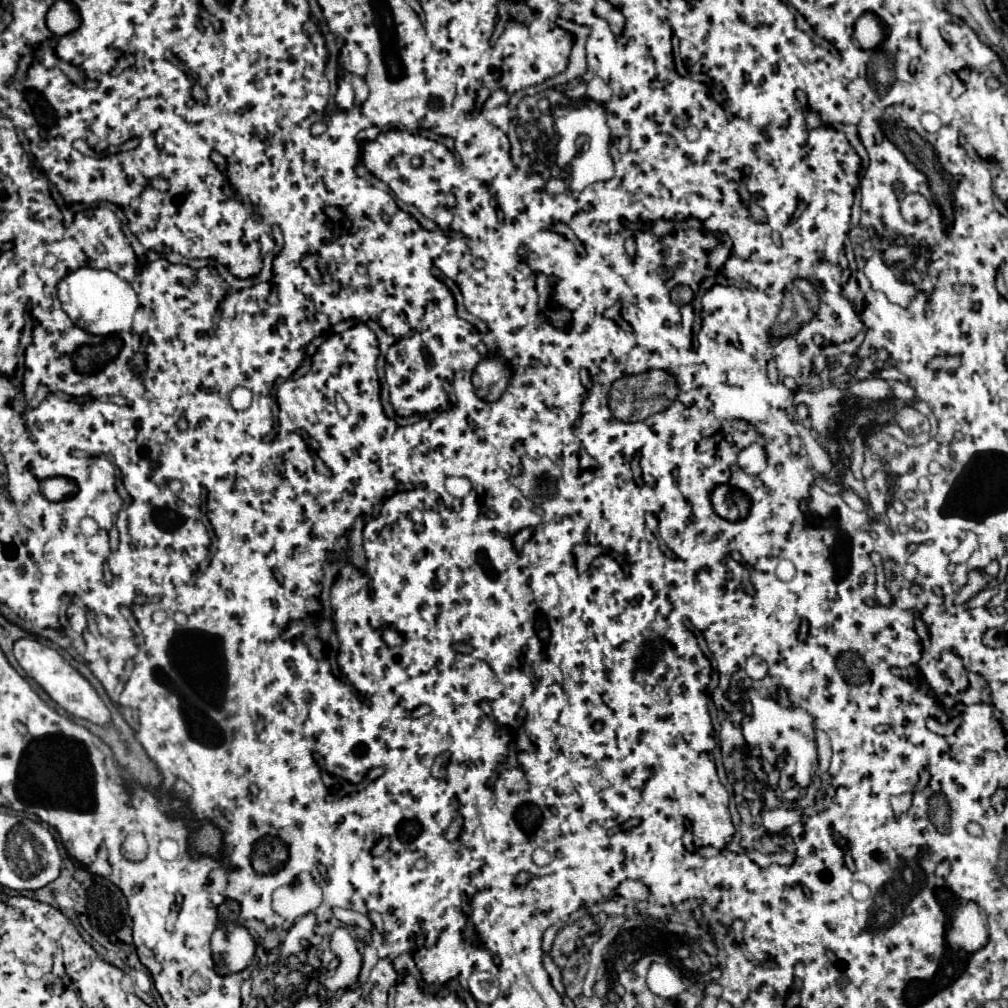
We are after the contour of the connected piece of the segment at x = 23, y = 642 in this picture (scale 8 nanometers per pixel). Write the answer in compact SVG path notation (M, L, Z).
M21 638L15 642L13 654L15 654L19 666L25 670L25 674L31 676L51 696L51 700L55 700L65 712L69 712L75 718L89 720L93 724L109 724L111 722L111 712L103 704L103 700L99 698L95 688L73 666L69 666L57 650L41 644L35 638Z

